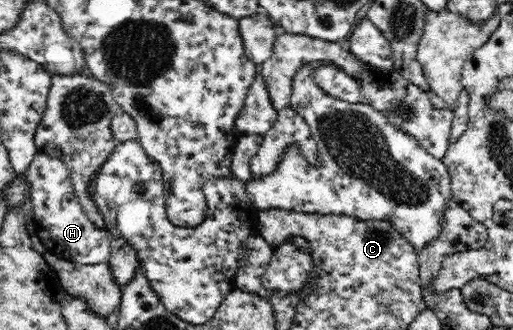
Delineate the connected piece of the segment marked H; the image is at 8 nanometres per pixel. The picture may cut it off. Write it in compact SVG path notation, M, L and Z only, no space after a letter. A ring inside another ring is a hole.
M39 152L22 177L28 182L32 204L33 226L45 242L46 252L62 257L63 260L79 264L101 264L109 260L111 234L89 220L83 212L70 179L67 165L59 158Z

